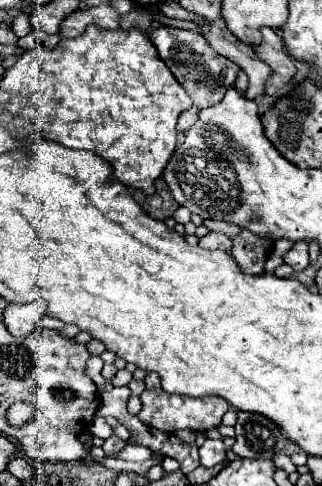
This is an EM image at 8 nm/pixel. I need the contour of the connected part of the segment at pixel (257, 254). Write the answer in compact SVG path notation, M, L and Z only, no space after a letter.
M207 219L207 221L203 221L203 225L209 227L209 231L225 233L233 241L231 255L235 257L235 261L239 263L243 273L251 273L251 275L265 273L265 261L275 247L275 239L257 237L243 227L233 225L233 223L225 223L225 221Z

